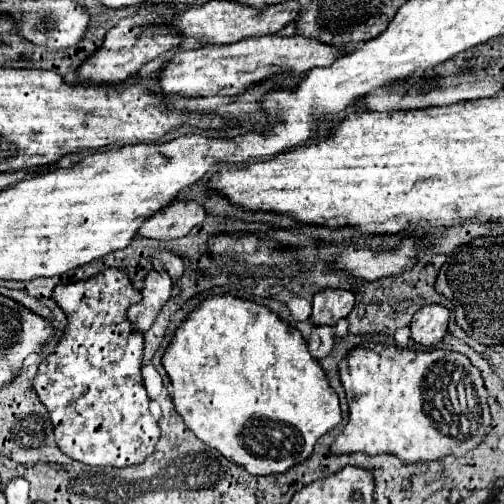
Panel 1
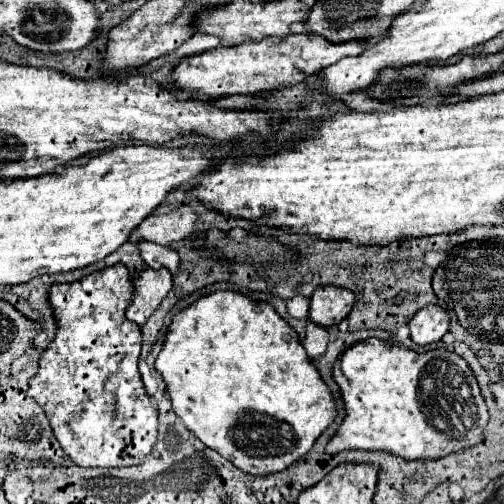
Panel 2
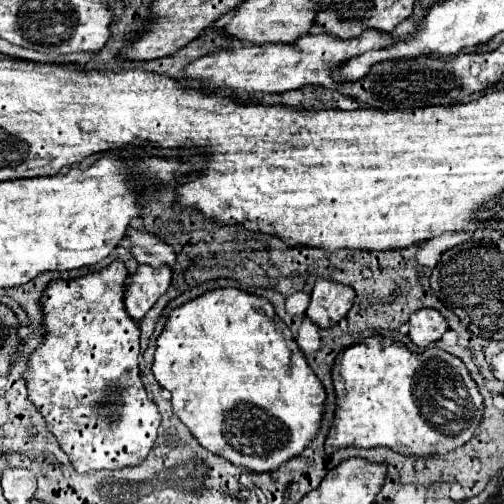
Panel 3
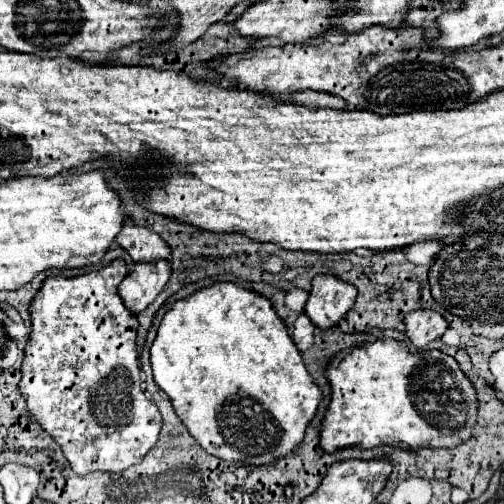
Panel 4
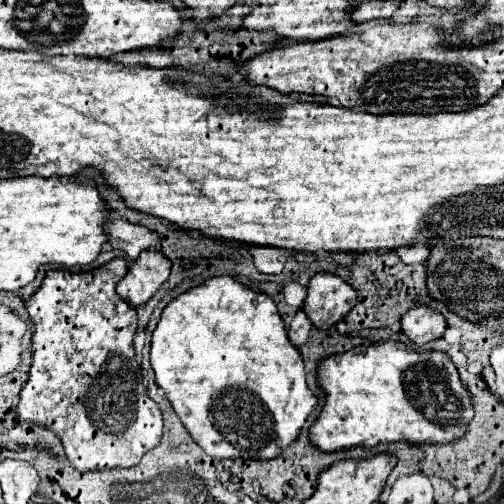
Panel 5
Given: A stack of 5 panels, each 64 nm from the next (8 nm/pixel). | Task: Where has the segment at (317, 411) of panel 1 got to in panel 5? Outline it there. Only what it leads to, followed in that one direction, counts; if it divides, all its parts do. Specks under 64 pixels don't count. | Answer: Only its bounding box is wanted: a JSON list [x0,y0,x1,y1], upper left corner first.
[150,276,318,458]

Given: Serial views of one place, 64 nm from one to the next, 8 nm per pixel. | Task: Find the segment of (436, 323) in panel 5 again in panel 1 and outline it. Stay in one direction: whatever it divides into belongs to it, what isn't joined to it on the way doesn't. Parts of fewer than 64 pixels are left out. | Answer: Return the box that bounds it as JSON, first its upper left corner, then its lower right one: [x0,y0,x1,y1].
[410,304,450,346]

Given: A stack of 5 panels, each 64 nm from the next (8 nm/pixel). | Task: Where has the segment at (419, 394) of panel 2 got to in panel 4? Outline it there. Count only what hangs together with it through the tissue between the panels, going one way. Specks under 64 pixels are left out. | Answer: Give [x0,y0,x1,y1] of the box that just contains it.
[320,338,476,452]

